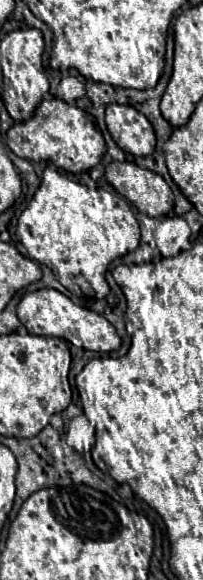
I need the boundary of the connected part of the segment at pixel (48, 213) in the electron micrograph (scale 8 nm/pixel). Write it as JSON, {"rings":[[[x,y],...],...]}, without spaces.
{"rings":[[[49,166],[34,198],[18,218],[16,236],[26,246],[28,258],[46,264],[68,292],[100,300],[110,292],[104,278],[110,262],[138,248],[140,228],[126,198],[72,182]]]}

